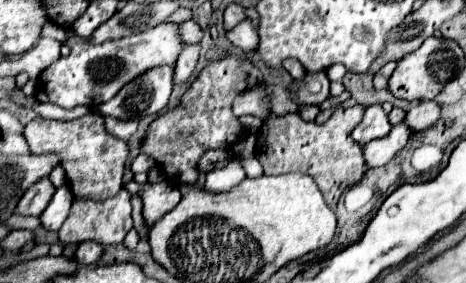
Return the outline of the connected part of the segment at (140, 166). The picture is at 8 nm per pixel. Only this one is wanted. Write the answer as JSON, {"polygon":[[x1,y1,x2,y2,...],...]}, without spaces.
{"polygon":[[138,154,138,156,132,160,130,170,132,170,134,174,138,174,138,172,148,172,152,166,154,166,154,160,152,160,150,156,146,156,146,154]]}

